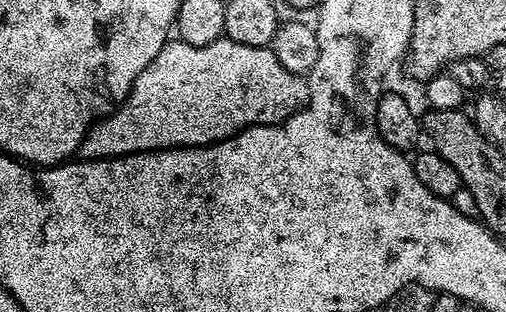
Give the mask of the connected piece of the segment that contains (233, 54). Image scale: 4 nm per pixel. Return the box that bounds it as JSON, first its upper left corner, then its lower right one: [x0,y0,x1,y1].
[78,38,308,160]

